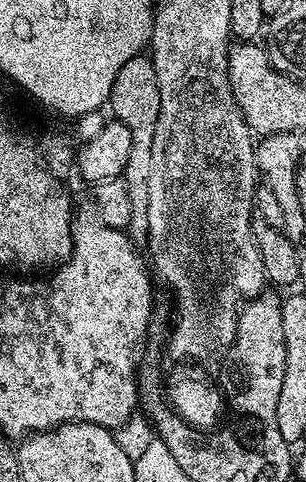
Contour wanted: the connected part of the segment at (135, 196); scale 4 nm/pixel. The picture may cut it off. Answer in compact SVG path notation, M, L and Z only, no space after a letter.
M149 56L133 57L120 67L120 75L116 75L116 83L112 83L112 91L108 102L113 120L124 123L132 135L132 151L128 155L124 180L128 199L130 200L130 224L128 233L135 242L146 241L146 200L148 199L148 171L150 170L150 152L152 151L152 135L156 135L156 119L160 115L160 87L156 87L156 71L154 62Z

